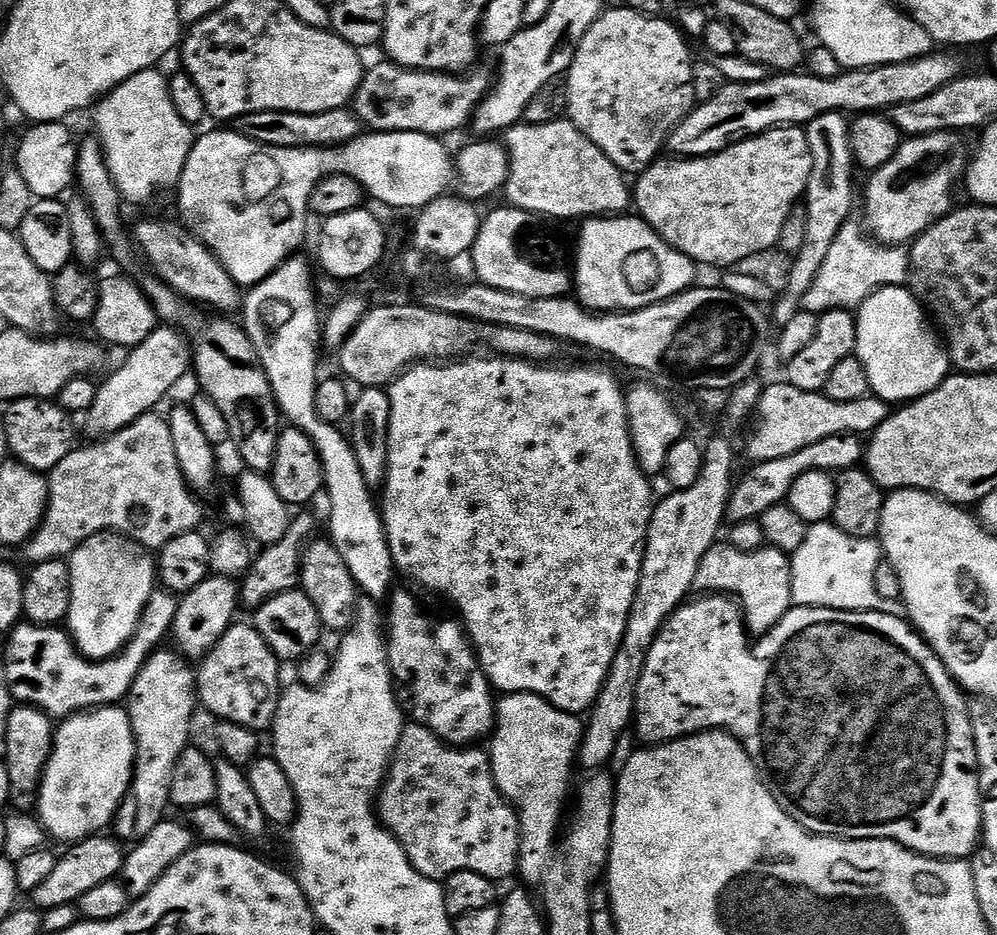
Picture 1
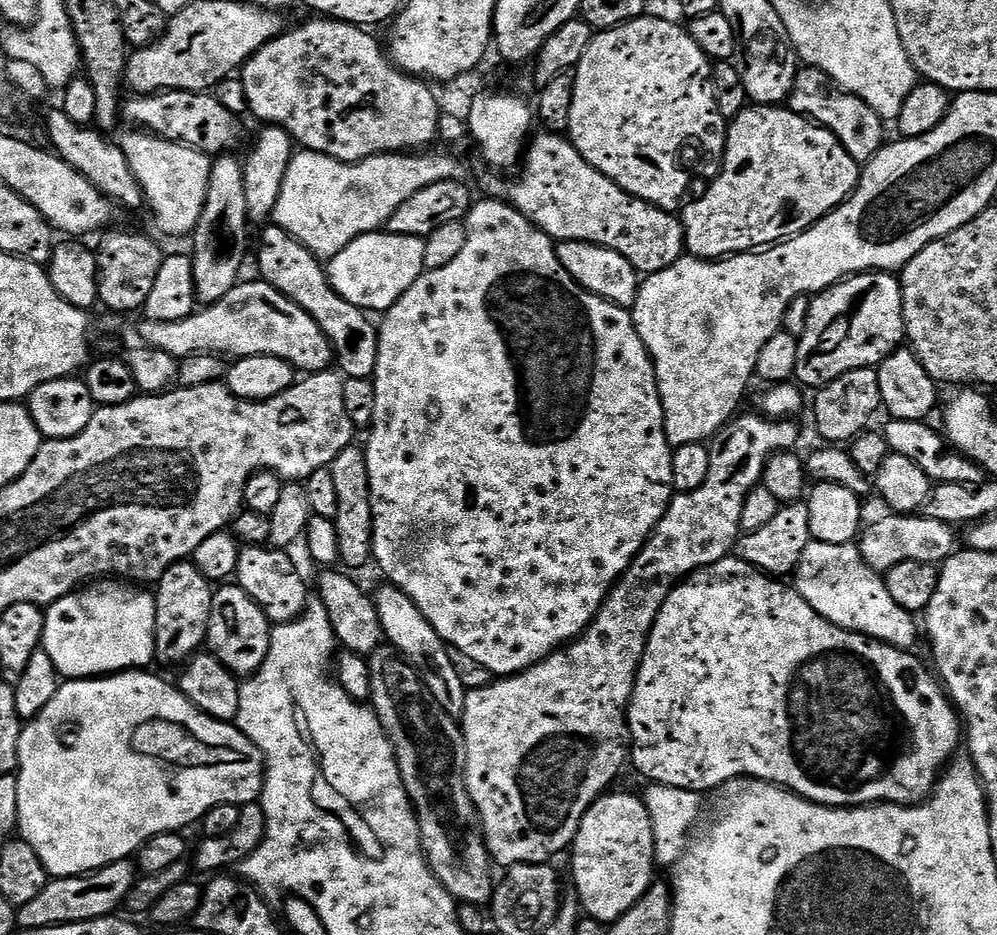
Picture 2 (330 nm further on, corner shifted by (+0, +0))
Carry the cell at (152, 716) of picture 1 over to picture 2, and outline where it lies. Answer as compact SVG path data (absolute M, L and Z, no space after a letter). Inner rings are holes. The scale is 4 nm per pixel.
M181 562L170 566L155 585L156 598L156 655L164 664L183 665L208 639L210 610L214 595L213 581L207 580L195 563Z

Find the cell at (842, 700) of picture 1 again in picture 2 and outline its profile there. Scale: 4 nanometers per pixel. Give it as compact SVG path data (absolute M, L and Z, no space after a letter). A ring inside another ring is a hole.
M729 554L681 580L666 598L650 630L627 710L631 767L633 764L645 776L645 781L701 794L707 794L711 788L722 787L735 776L752 776L748 778L765 784L779 784L803 800L813 800L815 804L825 804L827 808L858 808L866 804L911 806L921 803L932 795L942 769L953 759L952 751L959 744L961 747L962 720L951 699L942 691L941 681L930 668L928 673L927 666L912 655L916 654L880 640L871 640L860 632L847 632L834 626L818 615L795 587L788 585L787 588L779 579Z

